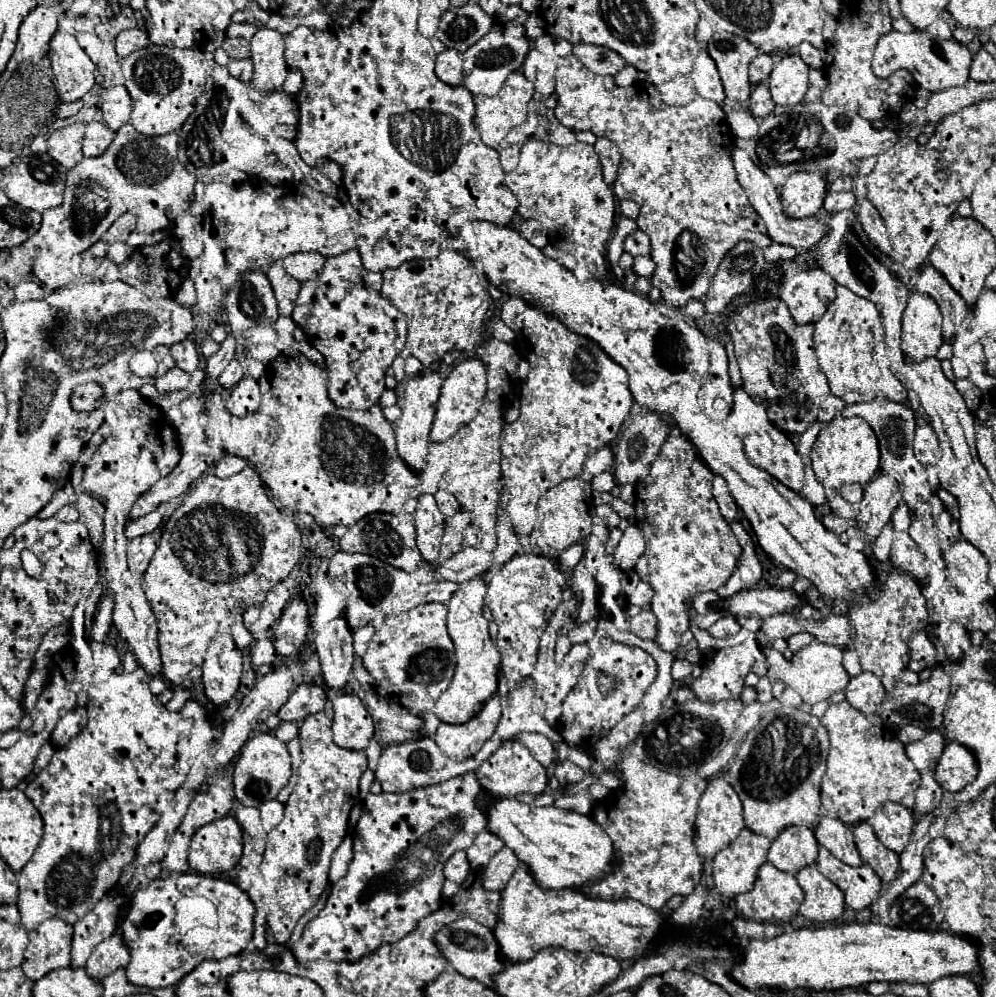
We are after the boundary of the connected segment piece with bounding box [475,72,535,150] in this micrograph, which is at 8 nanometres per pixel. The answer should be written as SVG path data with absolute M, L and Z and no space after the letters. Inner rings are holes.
M513 72L497 96L475 96L477 128L489 148L499 150L503 136L527 120L533 94L533 84L521 72Z

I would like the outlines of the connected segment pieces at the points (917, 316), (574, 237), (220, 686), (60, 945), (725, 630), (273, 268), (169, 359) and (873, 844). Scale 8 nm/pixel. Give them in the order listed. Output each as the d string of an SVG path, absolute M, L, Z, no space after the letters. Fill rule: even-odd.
M911 294L903 314L901 350L909 362L933 358L943 344L941 312L935 300L923 294Z
M529 140L523 146L519 166L507 174L505 184L519 196L531 218L539 220L557 240L569 242L567 252L577 256L581 266L587 266L597 278L605 274L605 242L615 224L617 196L603 178L603 166L593 144L555 146Z
M227 632L219 634L205 656L203 664L203 696L219 710L239 690L241 684L241 652L233 646Z
M51 916L29 932L29 946L25 950L23 972L31 980L39 980L43 974L55 968L67 968L71 954L71 924Z
M723 614L715 624L711 624L709 626L709 634L711 636L715 636L715 638L721 638L721 636L729 636L729 634L735 634L735 632L739 632L741 630L741 626L739 626L739 622L737 620L733 620L731 616L727 616L727 614Z
M271 264L269 270L267 270L267 278L273 286L281 314L289 314L293 310L293 304L295 304L295 298L297 298L299 282L293 280L281 264Z
M157 346L157 348L153 348L153 354L155 354L157 362L159 362L159 372L157 374L163 374L167 368L173 366L173 356L171 356L171 350L169 348Z
M869 822L855 824L855 828L851 826L851 830L855 834L855 844L863 862L869 864L885 884L893 882L899 876L899 856L879 842Z

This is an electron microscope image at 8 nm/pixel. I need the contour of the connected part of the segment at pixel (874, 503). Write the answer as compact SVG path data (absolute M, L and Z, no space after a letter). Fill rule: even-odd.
M889 474L875 476L867 488L863 500L857 504L859 508L859 522L861 530L847 530L851 538L865 536L867 540L873 540L885 524L889 524L893 512L901 504L901 486L895 478Z

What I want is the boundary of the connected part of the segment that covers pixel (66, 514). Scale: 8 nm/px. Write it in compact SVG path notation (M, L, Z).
M67 504L67 506L63 506L63 508L59 510L57 518L63 520L63 522L75 522L75 520L81 518L81 514L79 514L79 510L77 510L73 504Z

